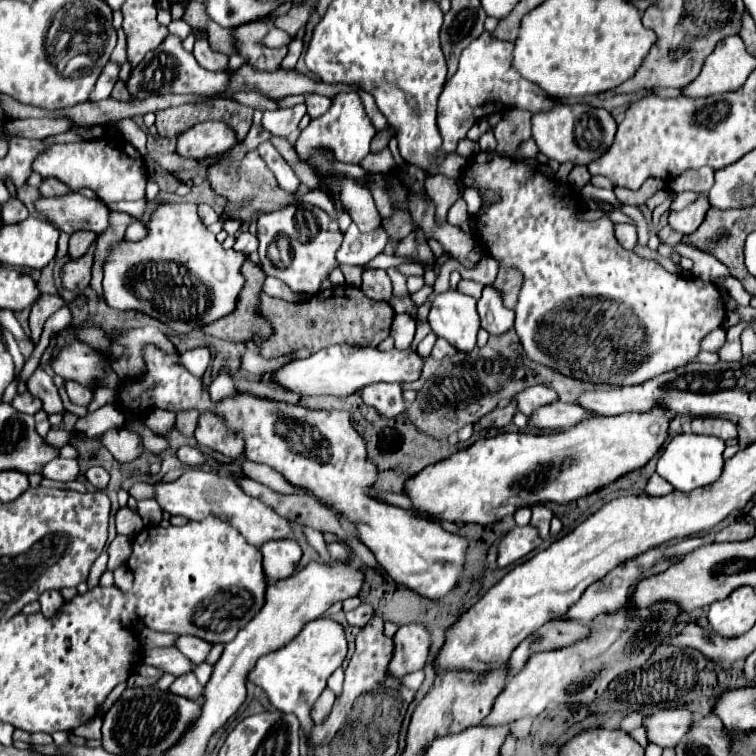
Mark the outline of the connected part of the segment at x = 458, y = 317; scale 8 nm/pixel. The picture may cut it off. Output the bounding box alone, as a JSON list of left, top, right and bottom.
[429,290,481,352]

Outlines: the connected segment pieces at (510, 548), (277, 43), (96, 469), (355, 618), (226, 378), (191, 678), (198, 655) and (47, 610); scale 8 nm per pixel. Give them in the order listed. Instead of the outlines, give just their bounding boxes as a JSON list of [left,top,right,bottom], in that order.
[[499,526,543,568],[263,28,291,48],[85,466,109,490],[347,604,373,628],[209,370,237,402],[169,672,203,702],[175,636,211,664],[39,590,63,616]]

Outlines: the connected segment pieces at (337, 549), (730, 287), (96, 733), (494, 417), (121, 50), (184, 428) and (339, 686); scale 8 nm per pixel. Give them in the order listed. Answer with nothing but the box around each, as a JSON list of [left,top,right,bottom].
[[329,542,351,562],[721,278,751,306],[75,718,101,738],[475,400,517,430],[111,30,127,64],[175,410,199,436],[327,667,344,696]]

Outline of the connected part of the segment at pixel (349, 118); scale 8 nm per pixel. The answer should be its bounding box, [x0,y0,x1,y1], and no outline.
[295,92,375,164]

